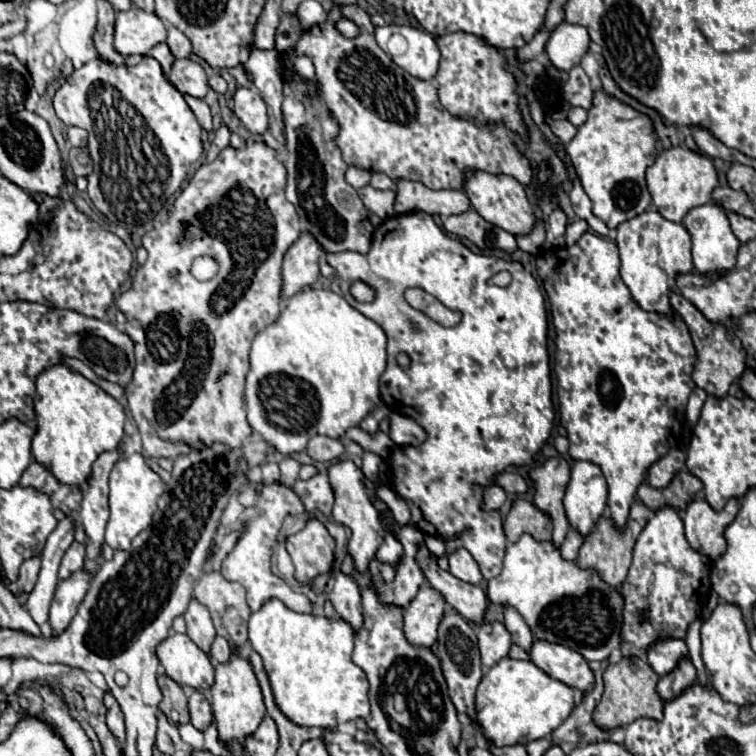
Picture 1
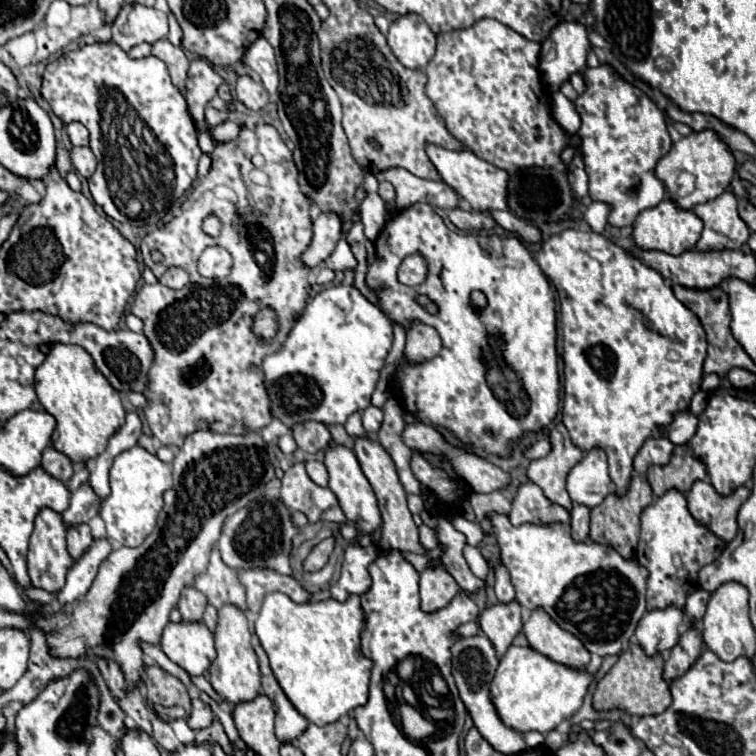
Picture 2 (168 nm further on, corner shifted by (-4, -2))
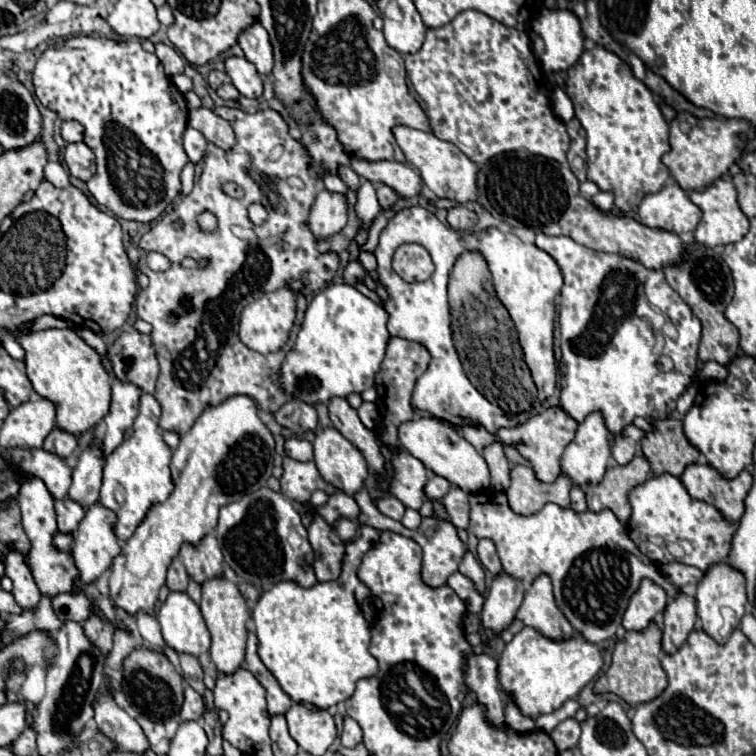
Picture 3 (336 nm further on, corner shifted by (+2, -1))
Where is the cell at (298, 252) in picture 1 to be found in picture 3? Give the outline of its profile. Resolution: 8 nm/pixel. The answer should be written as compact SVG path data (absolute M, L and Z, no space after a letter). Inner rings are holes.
M321 190L309 214L309 226L317 240L337 234L347 224L347 196Z

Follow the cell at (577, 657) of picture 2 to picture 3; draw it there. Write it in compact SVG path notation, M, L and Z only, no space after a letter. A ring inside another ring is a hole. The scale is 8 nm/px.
M539 574L529 590L525 592L525 600L517 610L517 618L531 628L537 628L541 634L551 640L563 640L573 636L573 626L565 618L565 614L557 608L553 598L551 578L547 574Z

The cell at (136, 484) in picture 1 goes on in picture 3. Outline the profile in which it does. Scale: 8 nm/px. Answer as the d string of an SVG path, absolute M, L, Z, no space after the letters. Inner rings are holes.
M153 394L141 396L139 416L133 424L133 436L123 440L109 456L103 468L103 486L101 486L101 498L99 502L107 508L113 508L117 512L117 524L115 532L119 540L129 540L133 536L137 524L145 518L145 512L151 508L151 504L167 500L167 496L173 492L173 478L171 478L171 448L163 442L161 428L159 428L159 416L161 406Z

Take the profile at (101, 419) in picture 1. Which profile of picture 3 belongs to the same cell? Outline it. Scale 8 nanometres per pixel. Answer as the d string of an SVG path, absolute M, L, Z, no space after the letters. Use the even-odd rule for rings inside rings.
M49 328L41 332L11 332L25 350L27 376L43 398L57 406L57 424L67 432L81 434L93 428L105 412L109 412L111 400L111 376L105 370L101 356L79 336L77 328Z

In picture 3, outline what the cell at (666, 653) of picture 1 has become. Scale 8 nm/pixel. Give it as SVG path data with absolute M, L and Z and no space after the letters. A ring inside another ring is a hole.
M643 578L637 592L631 596L629 606L623 614L623 628L625 630L645 630L645 626L655 620L659 612L665 610L667 594L661 586L653 580Z

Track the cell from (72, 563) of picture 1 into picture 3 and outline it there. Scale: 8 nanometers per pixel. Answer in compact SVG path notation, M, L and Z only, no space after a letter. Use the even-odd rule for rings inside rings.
M71 498L55 500L55 512L57 512L59 530L69 532L69 534L73 534L77 530L77 524L85 516L85 508L79 502L71 500Z

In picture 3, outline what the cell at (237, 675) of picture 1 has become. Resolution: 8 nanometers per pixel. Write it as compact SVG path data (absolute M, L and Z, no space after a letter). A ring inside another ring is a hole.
M225 576L209 578L201 584L201 614L205 618L205 624L211 632L211 658L217 666L217 672L221 674L233 674L245 658L245 640L247 640L247 628L245 622L249 618L247 602L243 594L239 592L239 586L235 582L229 582Z

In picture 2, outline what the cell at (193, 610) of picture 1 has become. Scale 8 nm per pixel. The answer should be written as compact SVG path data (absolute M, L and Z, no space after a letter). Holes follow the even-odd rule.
M183 589L179 601L179 611L183 621L201 623L205 607L207 607L207 597L203 597L203 593L199 593L197 589Z

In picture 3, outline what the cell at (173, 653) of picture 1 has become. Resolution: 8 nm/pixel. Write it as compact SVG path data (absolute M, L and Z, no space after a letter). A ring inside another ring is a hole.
M169 592L157 616L163 640L175 652L199 656L209 650L211 646L209 630L205 626L199 606L187 596L187 592Z

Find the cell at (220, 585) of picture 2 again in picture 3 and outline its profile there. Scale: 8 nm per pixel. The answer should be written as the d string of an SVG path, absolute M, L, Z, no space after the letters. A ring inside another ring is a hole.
M213 534L203 536L199 544L183 544L179 558L185 564L189 576L199 584L207 578L223 574L223 556Z

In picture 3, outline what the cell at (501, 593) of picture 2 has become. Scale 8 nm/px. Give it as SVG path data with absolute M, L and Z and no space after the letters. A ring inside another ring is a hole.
M489 538L479 540L477 554L479 554L481 564L483 564L483 566L493 574L493 576L495 576L497 572L501 572L501 560L499 560L499 556L497 556L497 550L495 550L493 540L489 540Z

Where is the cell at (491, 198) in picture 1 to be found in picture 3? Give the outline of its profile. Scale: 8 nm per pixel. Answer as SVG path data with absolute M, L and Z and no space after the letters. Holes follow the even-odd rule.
M395 126L393 136L399 144L399 148L405 154L405 160L419 170L419 176L423 178L425 186L435 192L439 198L449 198L459 204L465 204L469 200L477 200L477 164L473 164L455 144L439 140L431 132L415 130L409 126Z

